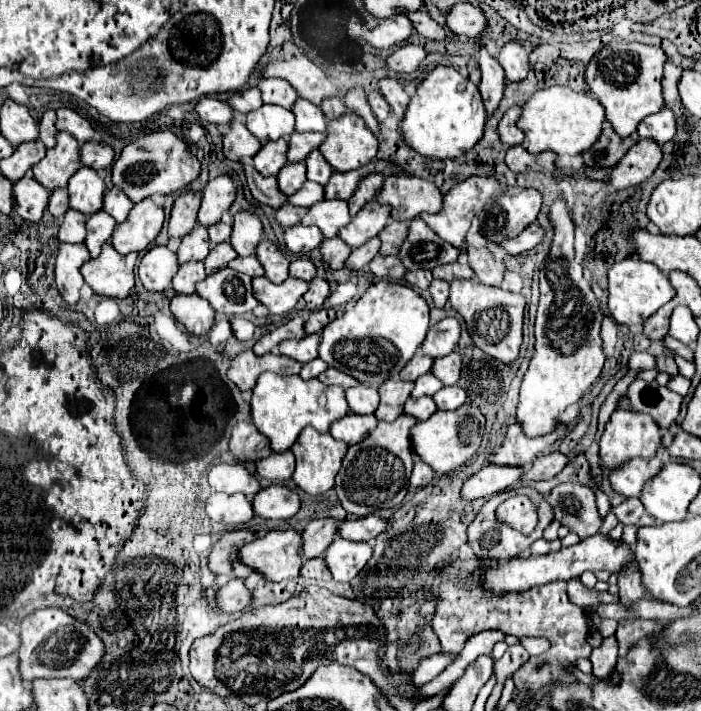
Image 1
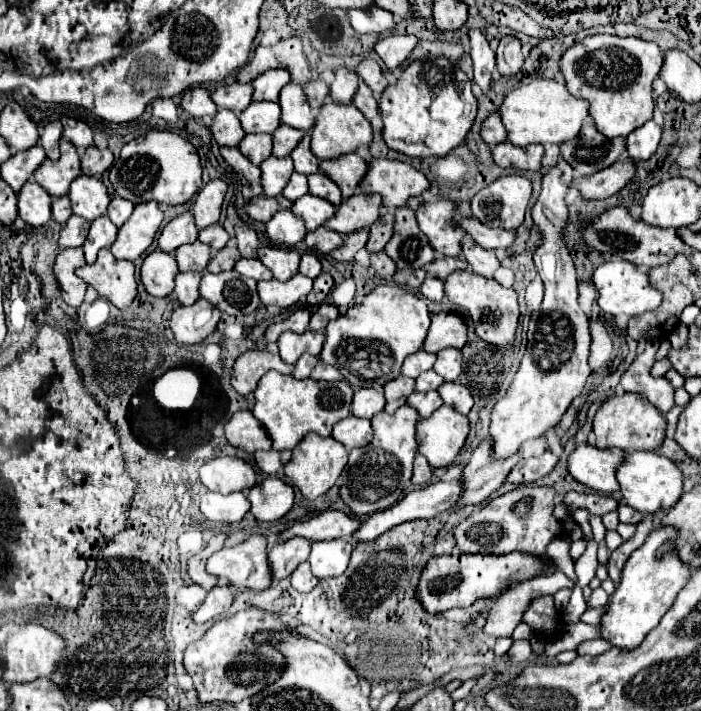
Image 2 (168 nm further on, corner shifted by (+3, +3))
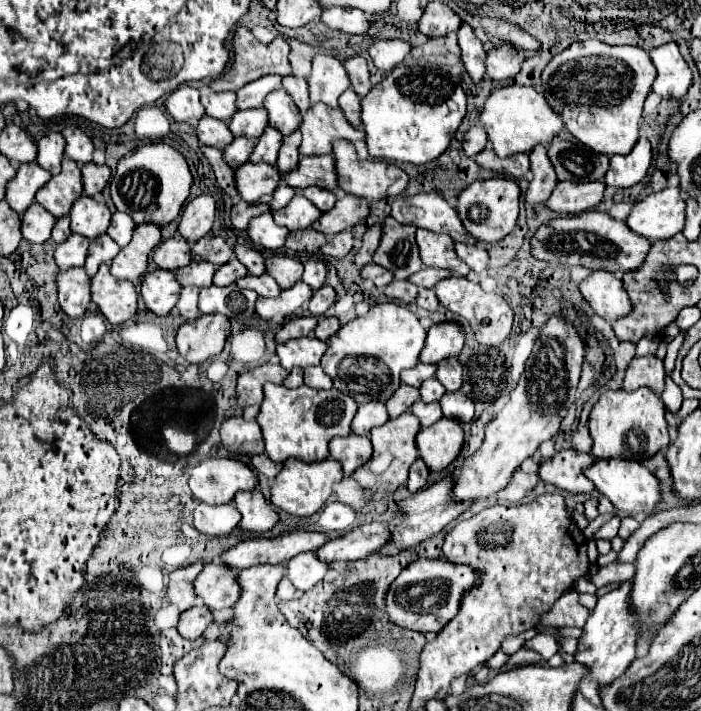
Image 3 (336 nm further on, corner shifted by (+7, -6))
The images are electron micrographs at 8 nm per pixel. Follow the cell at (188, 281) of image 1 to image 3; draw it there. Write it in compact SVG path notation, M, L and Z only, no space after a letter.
M182 287L180 291L180 299L178 299L178 313L186 319L186 321L194 321L200 315L198 309L198 287Z

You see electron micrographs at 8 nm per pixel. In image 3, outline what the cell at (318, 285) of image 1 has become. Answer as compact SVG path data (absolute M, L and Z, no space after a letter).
M322 285L320 289L314 291L314 295L312 295L310 303L308 303L308 311L312 315L316 315L316 317L324 315L332 307L334 301L336 301L336 291L330 285Z

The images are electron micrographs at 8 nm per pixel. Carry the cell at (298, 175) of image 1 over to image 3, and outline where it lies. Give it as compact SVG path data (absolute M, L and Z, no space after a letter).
M246 163L236 169L238 193L244 201L256 203L264 195L272 195L280 183L280 171L268 163Z

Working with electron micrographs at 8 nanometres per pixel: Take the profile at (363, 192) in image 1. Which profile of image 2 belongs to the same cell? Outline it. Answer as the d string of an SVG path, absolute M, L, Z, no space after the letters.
M346 154L338 160L320 162L318 172L324 176L330 176L330 180L338 184L342 198L346 200L358 192L358 182L364 178L366 168L368 164L364 158L360 158L358 154Z

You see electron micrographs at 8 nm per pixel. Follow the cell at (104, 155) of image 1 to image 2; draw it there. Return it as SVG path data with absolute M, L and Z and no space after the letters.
M96 146L86 148L84 156L82 156L82 174L86 176L102 176L110 164L112 164L114 156L110 150L98 150Z

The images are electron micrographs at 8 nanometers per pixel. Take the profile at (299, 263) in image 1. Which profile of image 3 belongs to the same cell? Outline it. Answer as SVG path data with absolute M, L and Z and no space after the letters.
M318 259L304 261L304 275L302 275L304 283L308 283L312 289L320 289L324 285L324 279L326 279L324 261L318 261Z

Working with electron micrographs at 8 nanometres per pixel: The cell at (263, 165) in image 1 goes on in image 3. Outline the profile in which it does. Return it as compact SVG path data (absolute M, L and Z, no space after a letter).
M236 137L226 149L224 149L224 159L226 163L230 163L230 167L238 169L240 165L250 161L250 155L256 147L254 139L246 139L246 137Z

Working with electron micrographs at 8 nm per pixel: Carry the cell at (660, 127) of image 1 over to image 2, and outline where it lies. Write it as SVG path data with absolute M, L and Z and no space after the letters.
M648 120L644 126L640 126L638 130L634 130L628 138L626 138L626 152L628 158L634 162L644 162L648 160L660 142L660 132L662 126L654 124L652 120Z

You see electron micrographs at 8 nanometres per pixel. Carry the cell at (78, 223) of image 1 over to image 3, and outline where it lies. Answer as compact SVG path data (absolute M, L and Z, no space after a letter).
M72 233L64 243L58 245L58 249L54 253L58 267L68 269L72 265L84 265L88 243L90 243L90 239L86 239L84 235Z

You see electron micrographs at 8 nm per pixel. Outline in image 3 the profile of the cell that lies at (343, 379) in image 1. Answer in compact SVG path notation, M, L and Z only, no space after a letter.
M306 367L304 383L314 389L330 389L332 387L332 379L322 371L322 367Z

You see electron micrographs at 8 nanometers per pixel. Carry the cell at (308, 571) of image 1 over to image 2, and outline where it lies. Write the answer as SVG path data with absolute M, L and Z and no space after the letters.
M302 562L302 564L290 574L290 582L292 582L292 586L294 586L298 592L310 592L310 590L318 584L318 578L310 572L310 564L308 564L308 562Z

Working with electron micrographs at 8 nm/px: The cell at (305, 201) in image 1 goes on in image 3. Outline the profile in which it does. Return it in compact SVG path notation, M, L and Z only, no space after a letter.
M284 181L278 185L278 191L274 191L274 199L272 199L272 203L270 203L270 207L272 207L272 211L274 209L282 209L282 207L286 207L286 203L290 203L292 201L292 197L296 195L296 189L294 187L290 187L290 185L286 185Z

